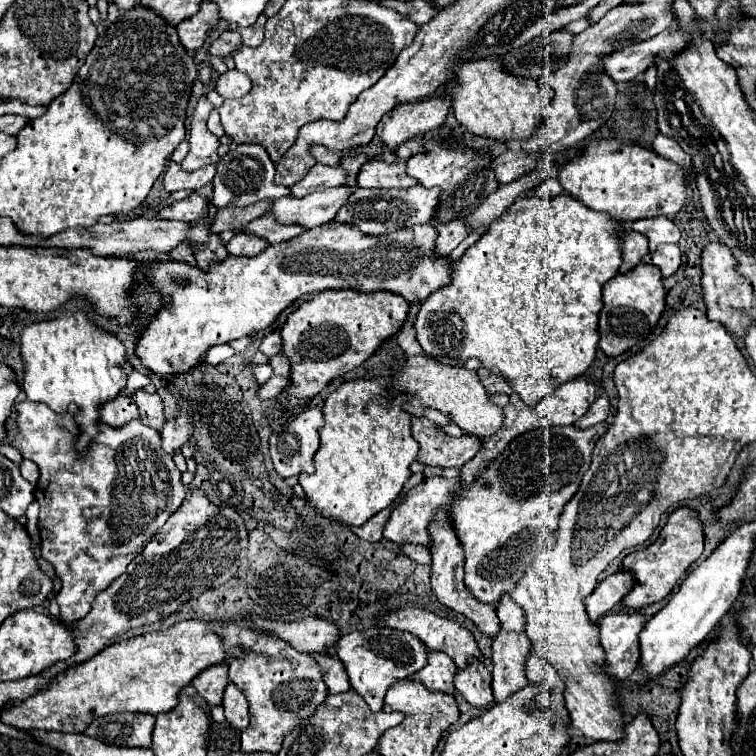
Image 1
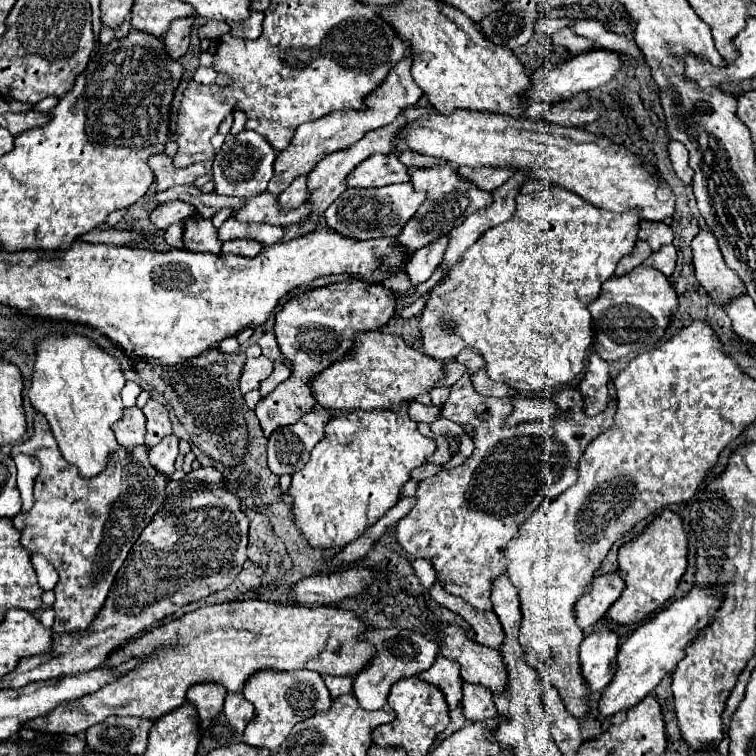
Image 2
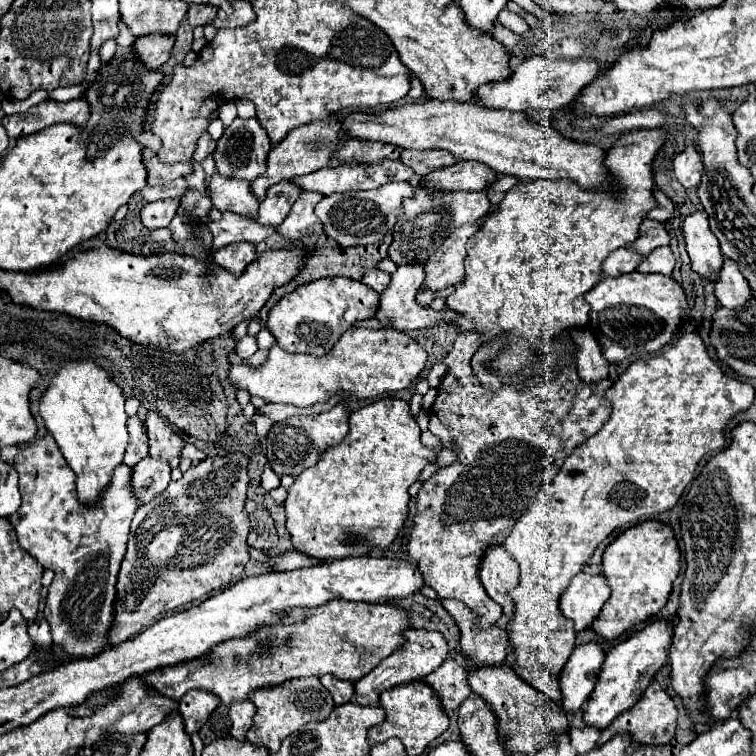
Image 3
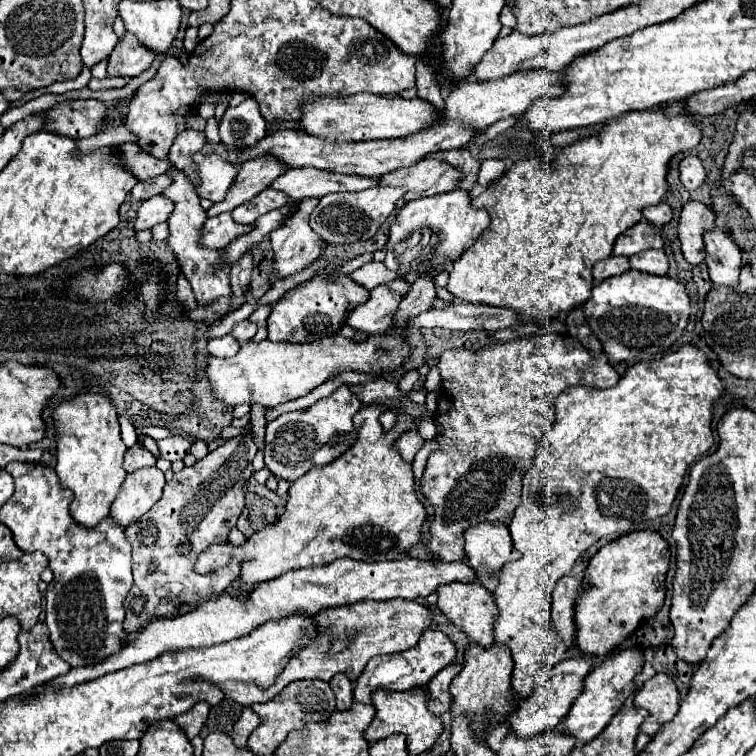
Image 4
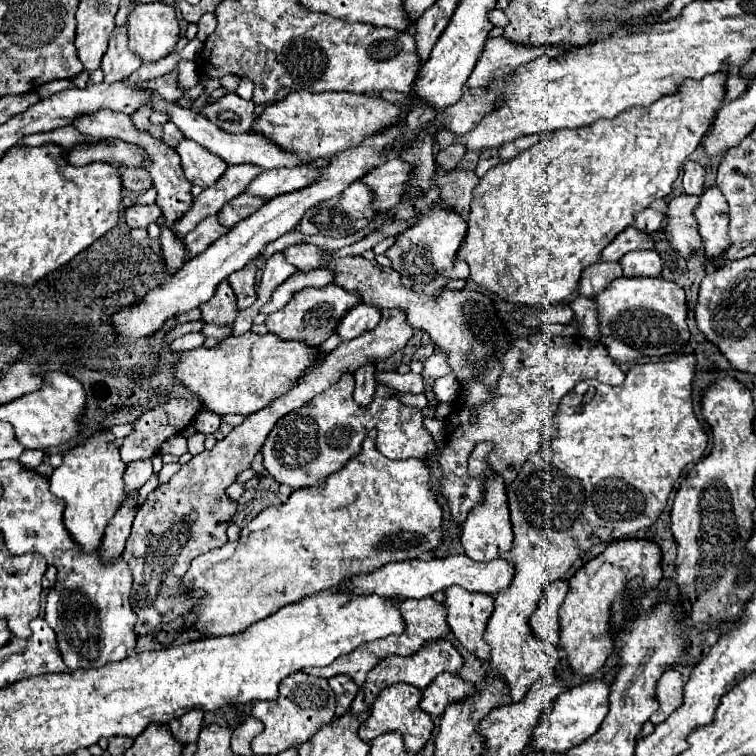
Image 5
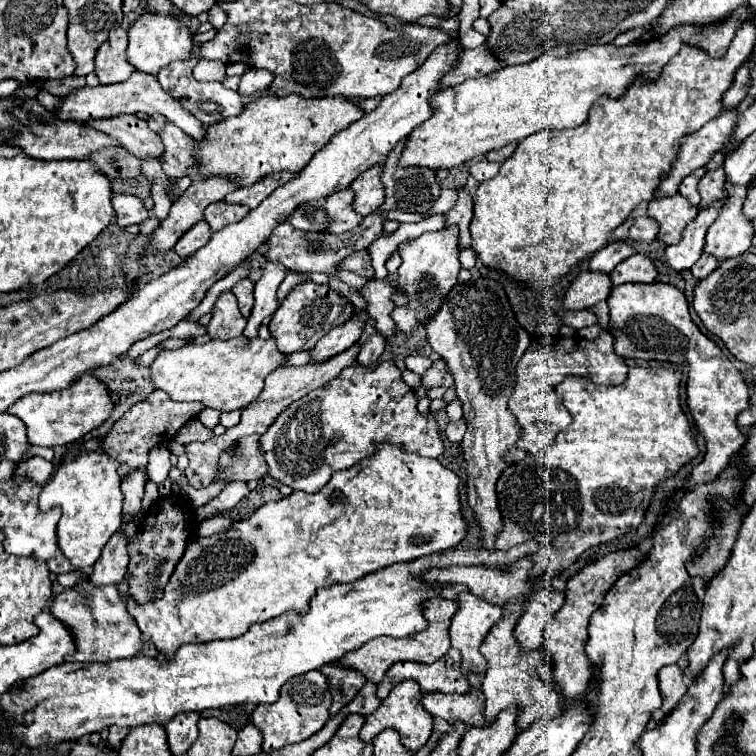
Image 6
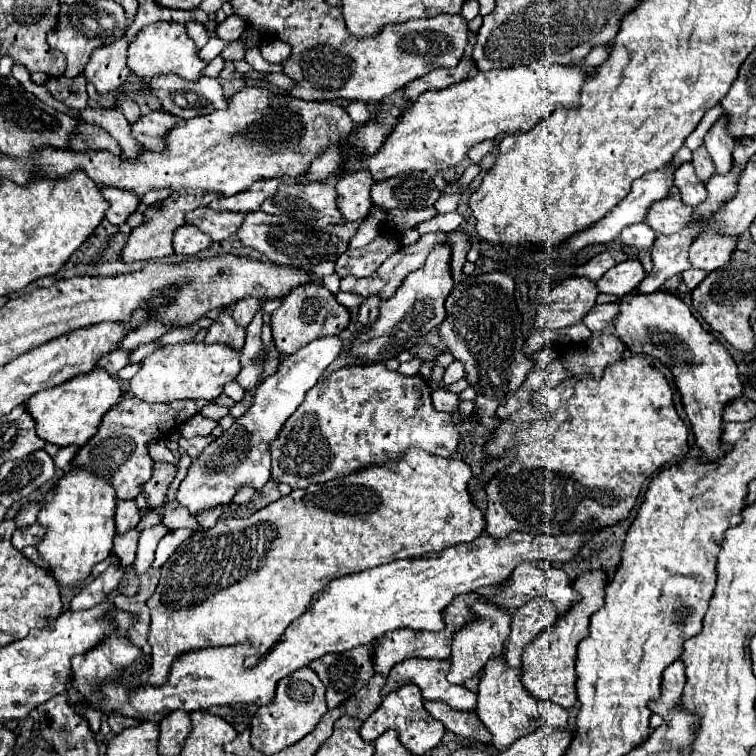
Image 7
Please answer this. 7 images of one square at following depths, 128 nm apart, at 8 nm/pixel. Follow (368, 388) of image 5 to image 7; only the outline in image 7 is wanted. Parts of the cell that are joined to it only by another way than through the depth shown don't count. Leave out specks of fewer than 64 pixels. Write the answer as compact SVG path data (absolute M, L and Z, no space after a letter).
M372 294L372 296L362 300L360 310L358 310L358 320L362 324L370 324L370 322L376 320L376 316L378 316L378 302L380 302L380 298L376 294Z

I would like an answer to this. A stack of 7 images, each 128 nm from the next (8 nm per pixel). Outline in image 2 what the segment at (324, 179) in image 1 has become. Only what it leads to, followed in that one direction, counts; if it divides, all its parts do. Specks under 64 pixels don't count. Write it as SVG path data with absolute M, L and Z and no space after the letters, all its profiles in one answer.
M298 176L292 180L292 184L278 196L280 198L280 208L298 208L300 204L306 202L308 192L306 192L306 176Z

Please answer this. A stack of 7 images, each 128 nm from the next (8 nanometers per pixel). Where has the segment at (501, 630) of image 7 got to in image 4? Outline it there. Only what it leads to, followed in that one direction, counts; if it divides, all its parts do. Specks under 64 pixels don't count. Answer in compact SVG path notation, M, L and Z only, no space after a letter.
M446 584L438 590L438 610L460 630L464 632L472 642L476 642L480 648L490 648L494 644L492 638L492 622L496 616L494 606L494 594L488 592L482 584Z

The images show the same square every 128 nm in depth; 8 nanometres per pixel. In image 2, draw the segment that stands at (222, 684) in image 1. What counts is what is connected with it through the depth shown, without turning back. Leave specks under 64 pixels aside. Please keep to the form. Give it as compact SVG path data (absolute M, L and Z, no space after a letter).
M196 684L188 690L188 702L196 708L200 720L214 718L224 704L226 690L220 684Z

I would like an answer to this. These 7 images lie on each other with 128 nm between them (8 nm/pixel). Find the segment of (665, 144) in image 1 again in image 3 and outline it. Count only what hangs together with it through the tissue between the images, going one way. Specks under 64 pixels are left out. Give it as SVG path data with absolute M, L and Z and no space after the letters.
M688 146L674 158L674 174L684 188L694 188L702 178L702 160L700 152L694 146Z

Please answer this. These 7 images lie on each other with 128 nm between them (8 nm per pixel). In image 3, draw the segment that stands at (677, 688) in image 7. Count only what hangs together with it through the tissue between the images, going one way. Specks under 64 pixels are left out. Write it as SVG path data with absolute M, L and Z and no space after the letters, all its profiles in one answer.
M652 680L652 684L642 692L640 700L626 712L622 712L612 724L610 728L606 728L598 740L598 744L604 744L610 736L618 734L618 732L630 732L632 734L632 740L638 742L638 744L666 744L672 736L674 736L674 730L676 730L676 716L678 716L678 710L676 710L676 704L672 700L672 696L656 682Z

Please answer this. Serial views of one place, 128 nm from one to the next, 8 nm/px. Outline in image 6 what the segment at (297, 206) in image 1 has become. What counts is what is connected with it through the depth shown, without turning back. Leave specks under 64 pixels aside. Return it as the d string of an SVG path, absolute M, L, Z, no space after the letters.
M168 120L164 124L164 128L158 132L158 136L162 138L162 144L164 144L164 152L162 152L164 174L170 178L186 176L186 170L192 164L196 164L196 160L192 156L194 140Z

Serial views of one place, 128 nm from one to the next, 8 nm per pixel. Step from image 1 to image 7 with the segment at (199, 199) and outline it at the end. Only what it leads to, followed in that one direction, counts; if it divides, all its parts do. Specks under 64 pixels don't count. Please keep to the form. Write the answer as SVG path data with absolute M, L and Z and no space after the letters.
M122 192L122 198L110 202L110 208L106 210L106 220L108 220L110 224L114 224L114 226L124 224L124 222L126 222L126 216L136 210L138 202L140 202L140 198L138 198L136 194L132 194L132 192Z

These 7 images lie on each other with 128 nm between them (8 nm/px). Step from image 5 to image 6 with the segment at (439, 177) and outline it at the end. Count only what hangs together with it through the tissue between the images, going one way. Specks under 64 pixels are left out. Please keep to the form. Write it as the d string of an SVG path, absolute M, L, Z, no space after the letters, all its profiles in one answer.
M460 188L458 202L450 212L446 212L446 224L456 224L460 230L460 238L458 238L460 248L470 248L472 242L470 220L472 220L472 196Z

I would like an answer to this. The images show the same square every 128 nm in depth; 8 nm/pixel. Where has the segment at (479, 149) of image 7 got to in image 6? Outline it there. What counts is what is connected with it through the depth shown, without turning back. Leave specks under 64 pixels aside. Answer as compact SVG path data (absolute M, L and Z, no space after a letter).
M508 144L504 148L492 150L492 154L486 154L486 160L490 160L490 162L504 162L514 152L514 148L516 148L516 144Z

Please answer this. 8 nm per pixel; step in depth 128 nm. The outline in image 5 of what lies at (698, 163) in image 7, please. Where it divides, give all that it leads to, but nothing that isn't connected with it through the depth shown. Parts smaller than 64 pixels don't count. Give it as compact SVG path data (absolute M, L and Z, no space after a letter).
M718 186L704 190L694 216L698 220L698 232L706 242L706 258L720 256L730 246L730 238L726 234L728 202Z

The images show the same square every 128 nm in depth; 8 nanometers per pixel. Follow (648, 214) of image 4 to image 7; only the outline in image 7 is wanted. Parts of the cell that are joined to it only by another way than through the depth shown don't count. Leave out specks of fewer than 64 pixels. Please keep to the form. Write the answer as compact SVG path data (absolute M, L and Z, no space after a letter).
M644 222L632 224L632 226L624 228L624 232L620 234L622 244L634 246L634 248L650 248L654 244L654 238L656 238L654 230Z

